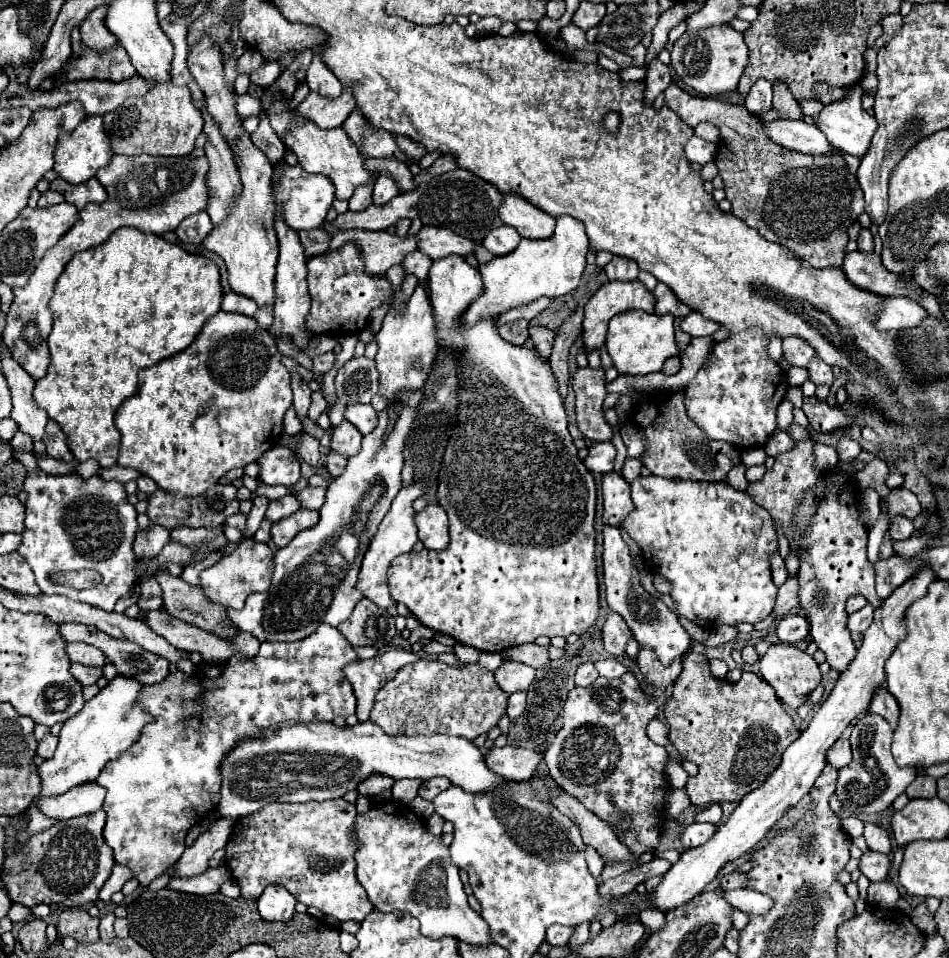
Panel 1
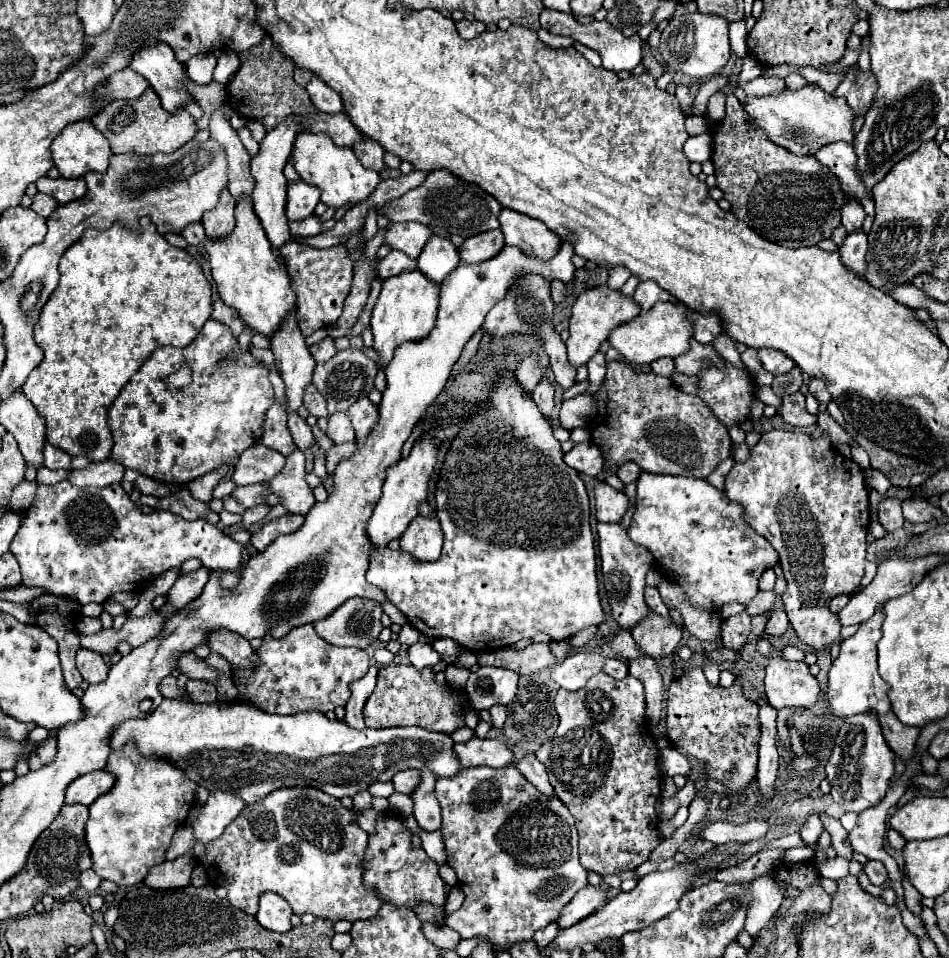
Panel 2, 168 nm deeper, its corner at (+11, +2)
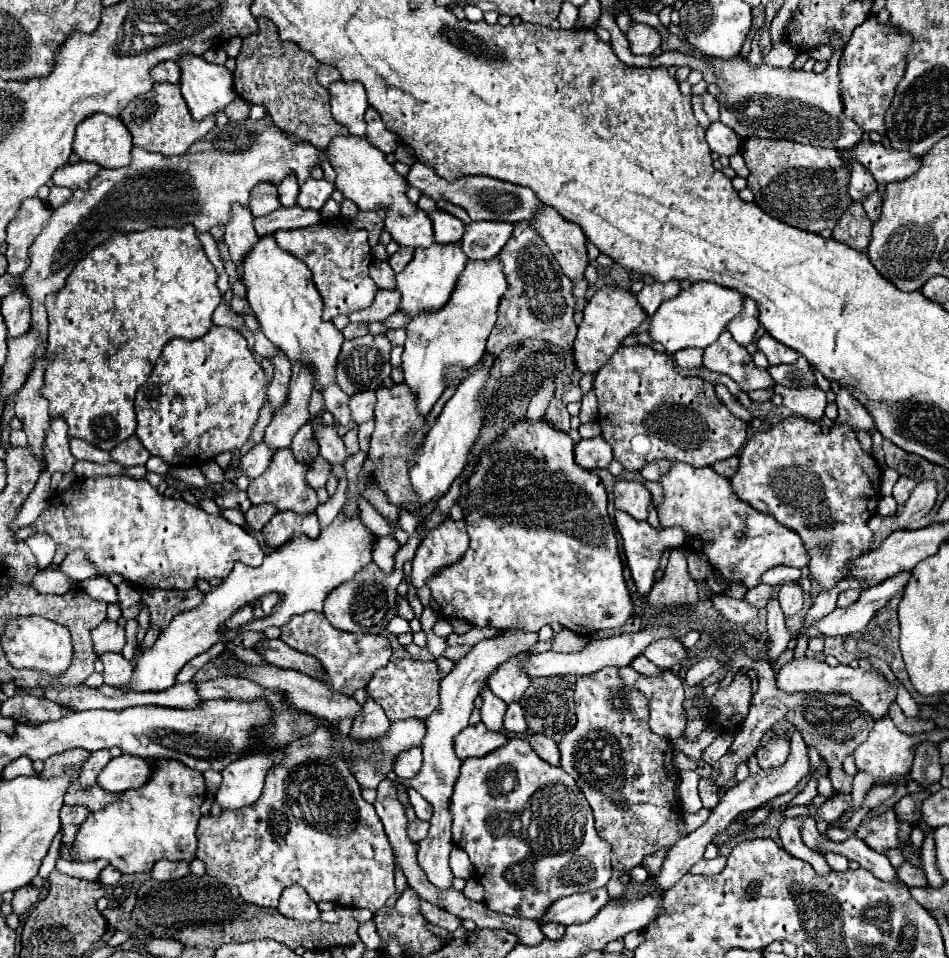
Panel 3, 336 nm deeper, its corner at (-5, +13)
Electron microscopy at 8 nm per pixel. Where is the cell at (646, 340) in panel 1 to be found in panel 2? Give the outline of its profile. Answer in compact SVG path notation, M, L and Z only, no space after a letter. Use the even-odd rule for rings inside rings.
M656 302L646 314L640 314L632 322L618 326L608 340L630 364L650 364L664 356L682 356L688 352L690 340L694 336L692 322L688 320L690 312L692 310L680 302Z

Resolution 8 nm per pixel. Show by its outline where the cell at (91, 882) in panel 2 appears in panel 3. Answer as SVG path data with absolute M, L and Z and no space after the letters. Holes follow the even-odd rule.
M58 859L56 869L60 873L72 875L72 877L96 881L100 877L100 871L108 864L106 861L64 861L64 859Z

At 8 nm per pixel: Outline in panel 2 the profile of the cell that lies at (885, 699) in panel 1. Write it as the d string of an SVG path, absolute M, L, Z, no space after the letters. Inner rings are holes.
M888 712L884 716L878 718L880 726L882 726L882 734L888 742L888 746L904 758L904 762L912 760L912 756L916 754L916 738L920 734L918 728L908 728L906 724L900 724L900 720L896 720L894 712Z

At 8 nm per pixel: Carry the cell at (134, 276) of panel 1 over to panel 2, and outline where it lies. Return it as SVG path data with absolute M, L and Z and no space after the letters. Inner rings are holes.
M148 218L140 220L140 226L144 228L144 232L130 232L130 230L122 228L120 224L114 224L112 228L104 230L104 232L96 232L96 230L84 232L84 236L64 252L64 256L60 260L60 284L52 292L52 296L48 298L48 302L44 304L44 308L40 312L40 318L38 318L38 322L34 326L34 342L42 348L44 360L28 376L28 380L22 386L22 392L34 404L34 408L38 410L38 414L46 420L48 442L52 446L68 452L70 456L86 456L92 462L102 462L102 460L110 458L110 450L112 450L114 442L112 442L112 432L108 428L108 408L114 402L114 398L118 396L118 392L124 388L124 384L130 380L130 376L148 360L148 356L156 348L160 348L160 346L176 346L176 348L188 346L198 336L198 332L202 330L204 322L212 314L212 298L210 298L212 290L210 290L210 282L202 274L202 268L198 266L196 258L192 258L186 250L168 244L166 238L162 234L158 234L156 226Z

